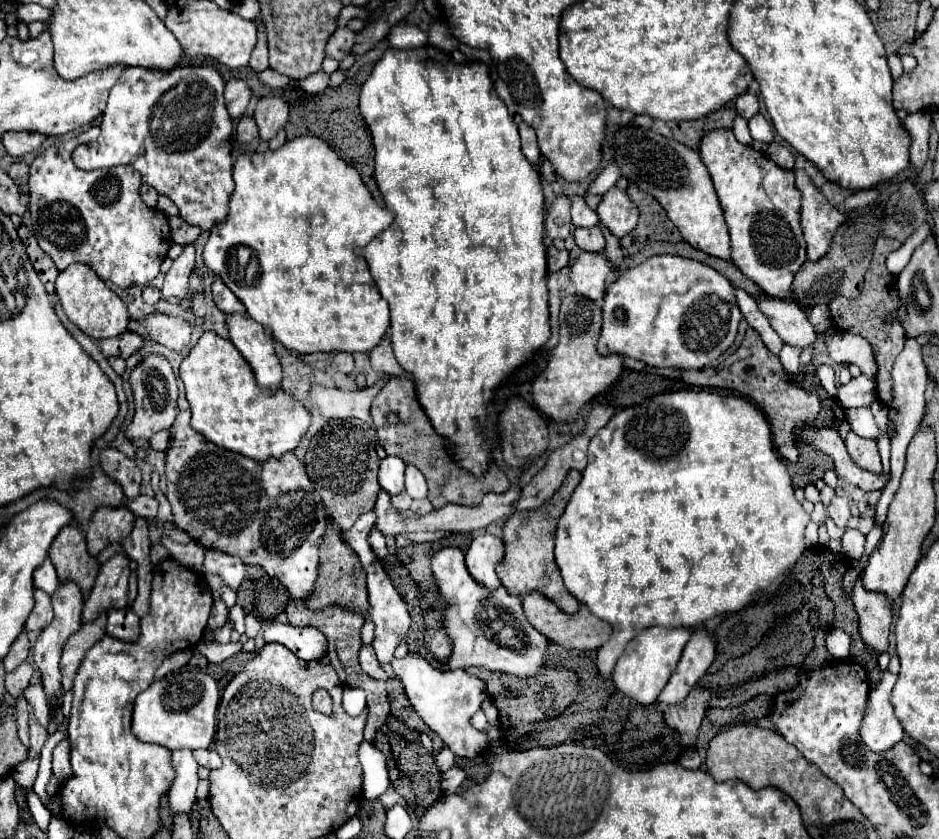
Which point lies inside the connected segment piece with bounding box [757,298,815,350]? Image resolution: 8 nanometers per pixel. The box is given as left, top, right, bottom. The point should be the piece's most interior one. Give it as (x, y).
(788, 320)

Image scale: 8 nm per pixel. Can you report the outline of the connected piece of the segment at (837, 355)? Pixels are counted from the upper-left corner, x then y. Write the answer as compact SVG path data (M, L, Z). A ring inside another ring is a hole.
M837 332L825 338L825 346L829 356L839 364L857 364L865 376L875 378L877 362L871 350L871 344L857 334L851 332Z

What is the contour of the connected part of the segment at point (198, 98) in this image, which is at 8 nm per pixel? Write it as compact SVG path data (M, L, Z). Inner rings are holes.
M181 66L169 74L159 74L159 72L153 72L153 70L145 70L145 68L125 68L121 78L115 82L115 86L111 88L109 92L109 100L107 100L107 108L103 112L103 122L101 122L101 134L99 138L91 144L81 144L75 148L73 152L73 162L77 168L81 170L95 170L95 168L111 168L111 166L133 166L141 176L143 176L143 182L153 186L159 194L163 196L169 196L173 200L173 204L179 208L179 216L193 224L193 226L199 226L201 230L211 230L215 224L221 224L225 222L227 218L227 212L229 212L229 196L233 192L233 178L231 178L231 134L233 134L233 122L227 114L227 108L225 108L225 100L223 100L223 78L217 74L215 68L211 66Z

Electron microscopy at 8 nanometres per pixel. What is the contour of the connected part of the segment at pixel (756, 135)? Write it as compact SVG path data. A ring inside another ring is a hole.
M757 114L749 120L749 130L751 130L751 136L753 140L761 140L761 142L773 142L773 130L769 126L769 122Z

